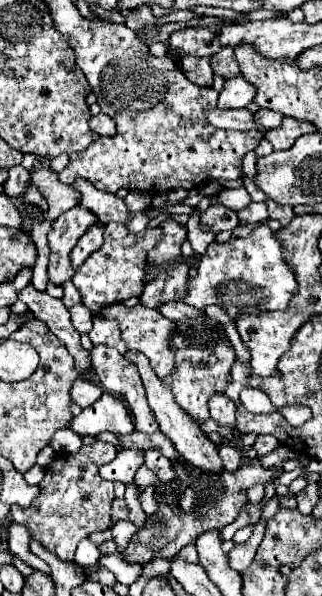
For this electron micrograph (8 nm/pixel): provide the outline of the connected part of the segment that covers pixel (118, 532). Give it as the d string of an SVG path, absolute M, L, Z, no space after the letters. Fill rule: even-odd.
M128 520L116 522L116 524L112 526L114 540L116 540L116 544L118 544L120 548L124 548L124 546L130 542L130 538L134 538L136 532L138 532L138 528L136 528L132 522L128 522Z

